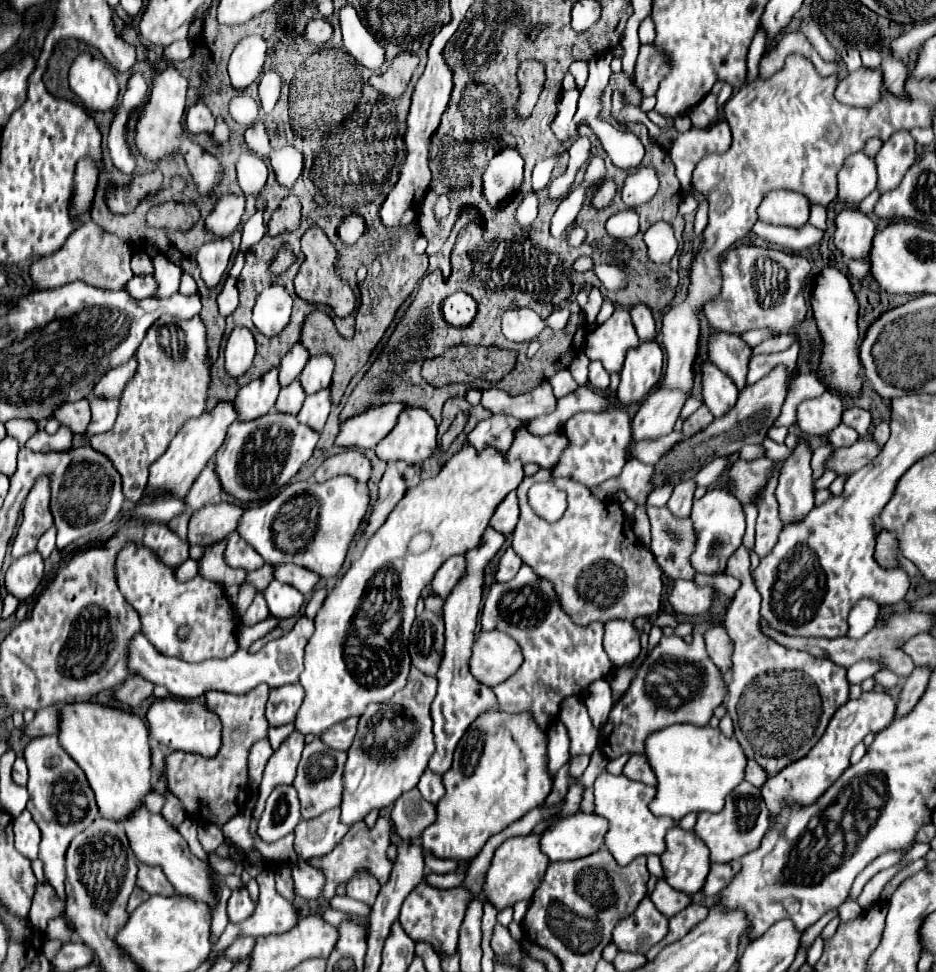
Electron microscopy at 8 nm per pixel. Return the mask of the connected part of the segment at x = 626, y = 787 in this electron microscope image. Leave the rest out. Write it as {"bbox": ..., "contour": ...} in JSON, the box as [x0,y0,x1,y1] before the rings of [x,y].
{"bbox":[595,773,677,865],"contour":[[[601,773],[595,781],[595,813],[609,821],[605,835],[605,847],[611,851],[619,865],[631,863],[639,855],[661,855],[665,851],[665,835],[677,823],[667,817],[655,817],[649,811],[649,803],[655,797],[655,787],[635,783],[625,775]]]}

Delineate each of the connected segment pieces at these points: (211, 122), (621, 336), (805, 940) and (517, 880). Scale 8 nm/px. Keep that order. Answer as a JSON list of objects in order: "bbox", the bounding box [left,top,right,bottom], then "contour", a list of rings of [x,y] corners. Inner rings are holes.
[{"bbox":[185,101,215,135],"contour":[[[197,101],[195,105],[189,107],[189,111],[187,111],[187,121],[185,121],[187,133],[191,133],[191,135],[203,133],[203,131],[211,133],[213,127],[215,127],[215,117],[211,115],[211,111],[209,111],[209,107],[207,107],[205,103]]]},{"bbox":[583,307,639,373],"contour":[[[617,307],[605,323],[597,325],[597,329],[585,337],[583,353],[591,361],[601,361],[609,373],[619,373],[627,349],[637,345],[639,337],[631,323],[629,311],[625,307]]]},{"bbox":[800,909,838,947],"contour":[[[837,909],[827,912],[819,921],[802,934],[800,944],[806,947],[811,946],[814,940],[820,936],[824,927],[836,916],[838,916]]]},{"bbox":[481,833,551,909],"contour":[[[529,833],[525,837],[511,837],[495,851],[495,857],[487,871],[481,895],[485,895],[487,901],[491,901],[497,909],[515,905],[517,901],[531,899],[531,895],[539,887],[549,863],[551,861],[539,851],[539,835]]]}]

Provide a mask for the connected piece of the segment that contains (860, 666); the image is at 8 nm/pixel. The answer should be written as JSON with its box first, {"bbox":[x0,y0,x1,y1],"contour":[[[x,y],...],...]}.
{"bbox":[847,661,881,683],"contour":[[[859,661],[855,663],[851,669],[847,669],[847,681],[849,683],[861,683],[867,677],[873,677],[877,671],[881,671],[879,663],[871,663],[871,661]]]}

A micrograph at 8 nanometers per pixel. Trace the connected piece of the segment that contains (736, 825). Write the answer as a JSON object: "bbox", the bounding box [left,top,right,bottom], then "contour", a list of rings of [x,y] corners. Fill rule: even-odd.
{"bbox":[695,781,769,863],"contour":[[[743,781],[735,787],[735,791],[727,797],[725,809],[719,813],[699,813],[695,835],[709,847],[713,863],[727,863],[733,859],[741,859],[743,855],[755,851],[769,827],[769,811],[761,797],[761,791],[751,783]]]}

